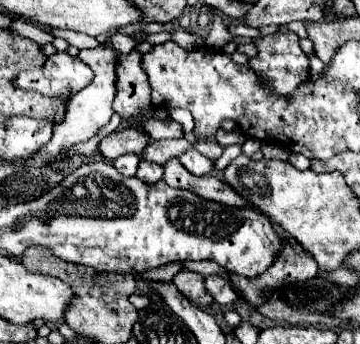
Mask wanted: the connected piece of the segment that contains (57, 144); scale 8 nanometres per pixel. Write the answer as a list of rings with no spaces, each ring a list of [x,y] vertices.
[[[94,47],[80,49],[78,57],[92,67],[94,71],[94,79],[80,91],[74,93],[68,99],[66,105],[66,113],[64,119],[60,123],[56,123],[54,127],[54,135],[50,139],[50,143],[46,143],[38,153],[34,153],[32,159],[26,161],[26,167],[44,167],[54,163],[58,157],[66,155],[74,145],[78,145],[80,141],[88,141],[90,137],[94,137],[112,117],[112,97],[116,95],[114,91],[114,81],[116,81],[116,71],[114,71],[114,63],[116,63],[116,53],[110,47]]]

